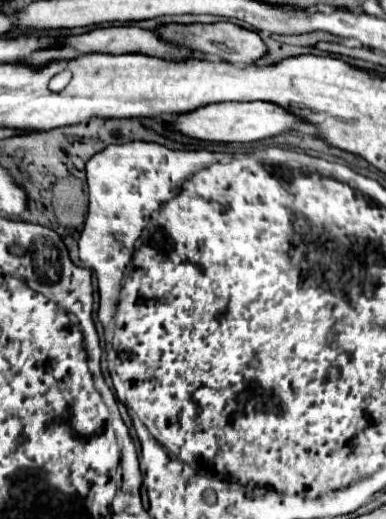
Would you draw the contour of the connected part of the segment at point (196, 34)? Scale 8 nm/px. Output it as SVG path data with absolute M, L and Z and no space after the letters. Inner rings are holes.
M214 23L214 25L166 25L166 27L158 27L156 33L176 45L182 47L190 47L198 53L204 53L208 59L220 59L220 61L228 61L232 65L252 65L254 61L258 61L260 57L266 55L266 45L264 41L248 29L242 29L238 25L232 23Z

